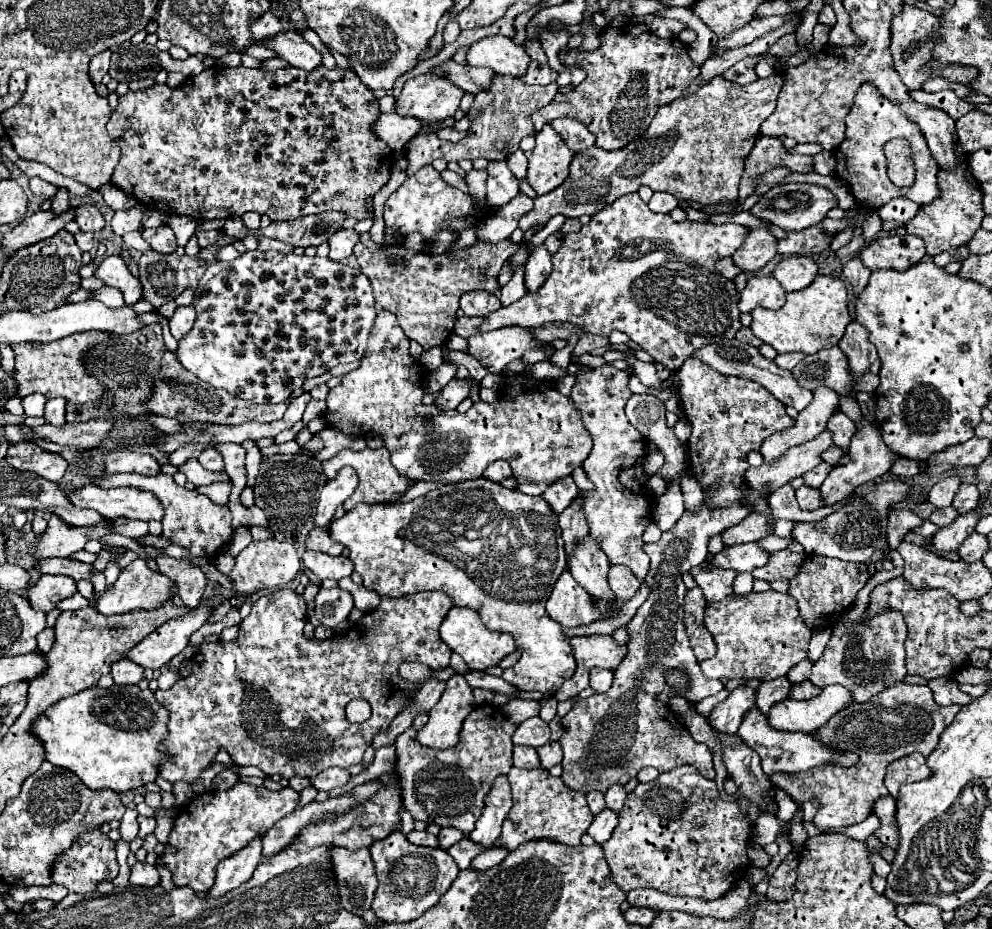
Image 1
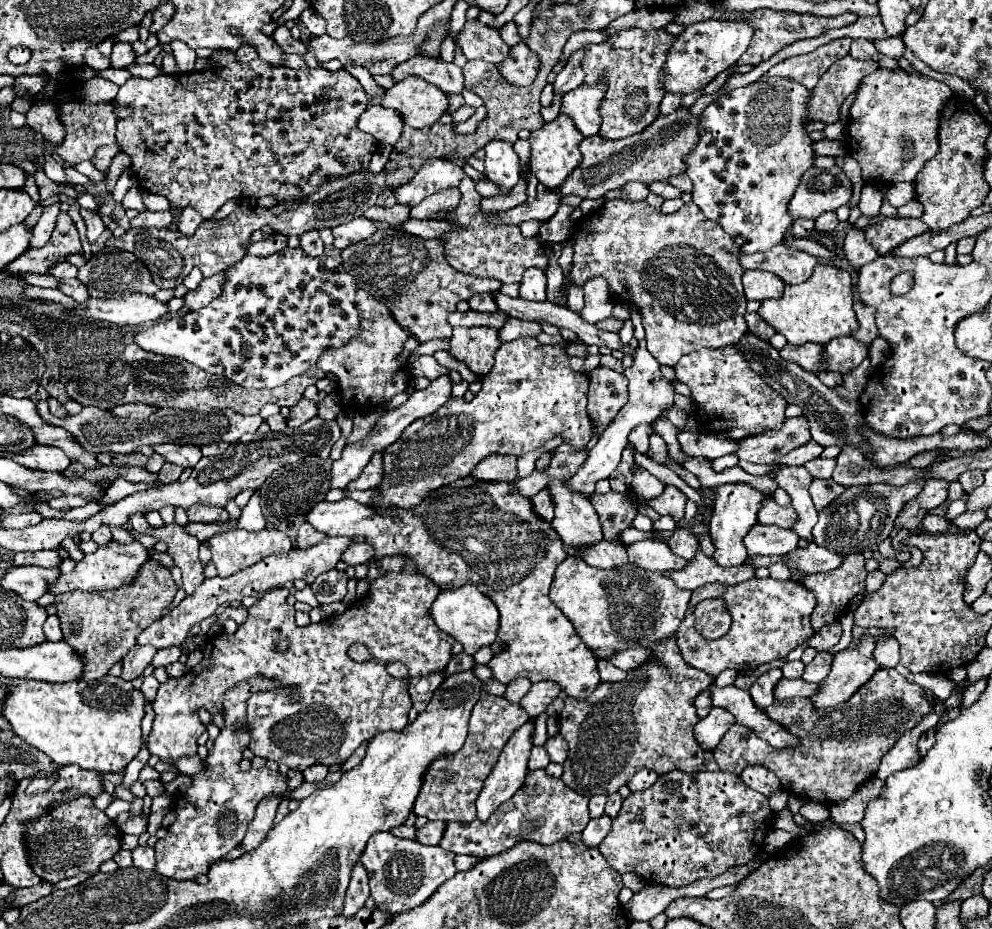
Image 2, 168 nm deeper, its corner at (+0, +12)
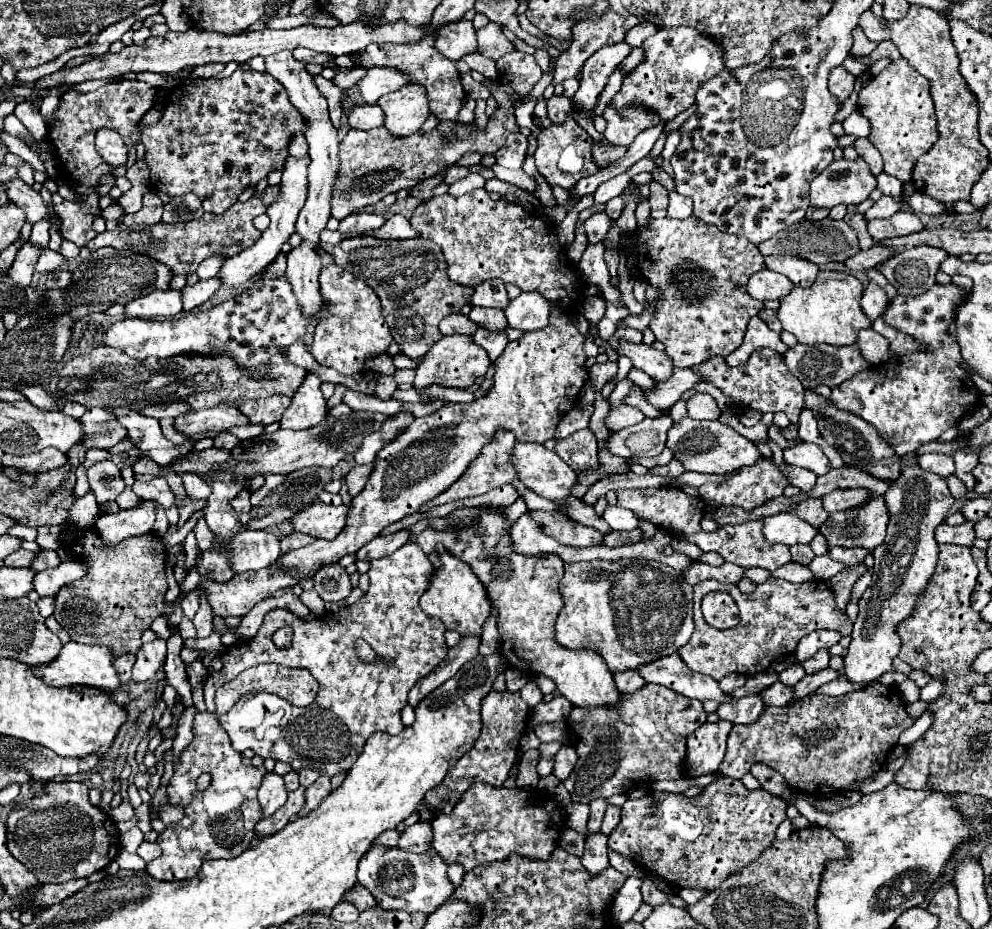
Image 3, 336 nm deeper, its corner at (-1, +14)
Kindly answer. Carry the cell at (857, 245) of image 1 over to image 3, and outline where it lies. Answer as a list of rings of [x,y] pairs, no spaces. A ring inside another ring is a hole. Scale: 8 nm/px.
[[[882,196],[868,212],[866,212],[866,218],[872,220],[872,218],[888,218],[892,216],[894,212],[898,212],[902,208],[902,202],[892,198],[892,196]]]

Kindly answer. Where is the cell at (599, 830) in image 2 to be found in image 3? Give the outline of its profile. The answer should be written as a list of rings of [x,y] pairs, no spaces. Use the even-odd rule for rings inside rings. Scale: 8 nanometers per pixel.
[[[600,832],[590,834],[586,838],[586,850],[584,850],[584,856],[582,856],[582,866],[586,868],[586,872],[590,876],[598,876],[606,868],[610,868],[606,842],[608,842],[608,838],[604,834],[600,834]]]

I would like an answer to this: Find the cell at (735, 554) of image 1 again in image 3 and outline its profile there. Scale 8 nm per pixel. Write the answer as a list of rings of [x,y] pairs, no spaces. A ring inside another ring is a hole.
[[[776,514],[764,518],[764,534],[768,542],[794,546],[794,544],[810,544],[818,534],[818,528],[810,526],[806,520],[794,514]]]

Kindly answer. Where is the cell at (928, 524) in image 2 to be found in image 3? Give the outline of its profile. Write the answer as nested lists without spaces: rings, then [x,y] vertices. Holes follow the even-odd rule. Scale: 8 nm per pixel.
[[[964,522],[960,526],[938,526],[936,530],[936,540],[938,544],[956,544],[956,546],[972,546],[976,537],[974,524]]]

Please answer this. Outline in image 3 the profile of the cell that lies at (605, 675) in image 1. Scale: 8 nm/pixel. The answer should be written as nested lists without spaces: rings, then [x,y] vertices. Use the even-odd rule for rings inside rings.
[[[628,670],[626,674],[614,674],[614,680],[616,680],[618,690],[624,694],[632,694],[640,690],[642,686],[646,686],[646,680],[636,670]]]

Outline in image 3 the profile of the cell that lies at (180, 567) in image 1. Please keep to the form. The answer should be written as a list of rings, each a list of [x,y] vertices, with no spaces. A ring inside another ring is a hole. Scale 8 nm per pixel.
[[[194,590],[194,592],[190,592],[184,600],[182,600],[182,610],[184,610],[184,616],[186,618],[194,618],[194,614],[198,612],[198,590]]]

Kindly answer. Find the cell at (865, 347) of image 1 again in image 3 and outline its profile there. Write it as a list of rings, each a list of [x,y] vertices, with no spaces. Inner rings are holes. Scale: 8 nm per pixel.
[[[870,280],[868,288],[864,290],[864,296],[862,296],[862,302],[860,302],[860,304],[862,304],[864,314],[870,316],[872,320],[876,320],[876,318],[886,310],[886,306],[888,306],[888,296],[886,296],[886,292],[884,292],[876,282]]]

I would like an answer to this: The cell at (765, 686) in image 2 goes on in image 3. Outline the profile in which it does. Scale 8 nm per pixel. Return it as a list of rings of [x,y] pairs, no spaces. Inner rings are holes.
[[[758,694],[724,702],[718,708],[718,716],[732,724],[752,724],[758,720],[758,716],[762,712],[764,712],[764,706],[762,706],[762,700],[758,698]]]

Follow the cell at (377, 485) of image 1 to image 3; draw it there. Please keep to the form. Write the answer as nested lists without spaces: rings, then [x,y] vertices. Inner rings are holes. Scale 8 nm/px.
[[[372,464],[354,466],[354,468],[346,474],[346,486],[348,486],[348,494],[350,494],[352,498],[362,492],[362,488],[364,488],[364,484],[366,484],[366,478],[370,476],[372,468],[374,468]]]

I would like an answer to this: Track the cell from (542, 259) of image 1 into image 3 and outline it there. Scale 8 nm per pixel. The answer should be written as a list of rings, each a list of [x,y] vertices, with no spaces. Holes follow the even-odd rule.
[[[522,292],[504,310],[508,328],[518,330],[540,330],[548,322],[550,302],[546,302],[538,292]]]

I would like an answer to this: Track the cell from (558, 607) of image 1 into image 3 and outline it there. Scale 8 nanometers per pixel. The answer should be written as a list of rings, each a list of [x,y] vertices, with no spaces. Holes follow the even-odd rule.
[[[622,558],[622,560],[592,560],[574,562],[564,566],[560,580],[560,594],[564,608],[556,620],[556,642],[570,650],[592,650],[608,664],[610,672],[636,670],[658,658],[678,652],[694,632],[692,612],[692,586],[684,574],[648,558]]]

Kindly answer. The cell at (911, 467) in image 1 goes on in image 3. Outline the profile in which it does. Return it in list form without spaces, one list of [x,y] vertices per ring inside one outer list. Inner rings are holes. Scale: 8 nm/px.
[[[936,452],[922,454],[922,456],[918,456],[918,464],[922,470],[934,472],[942,478],[948,478],[954,474],[954,462],[948,454]]]

